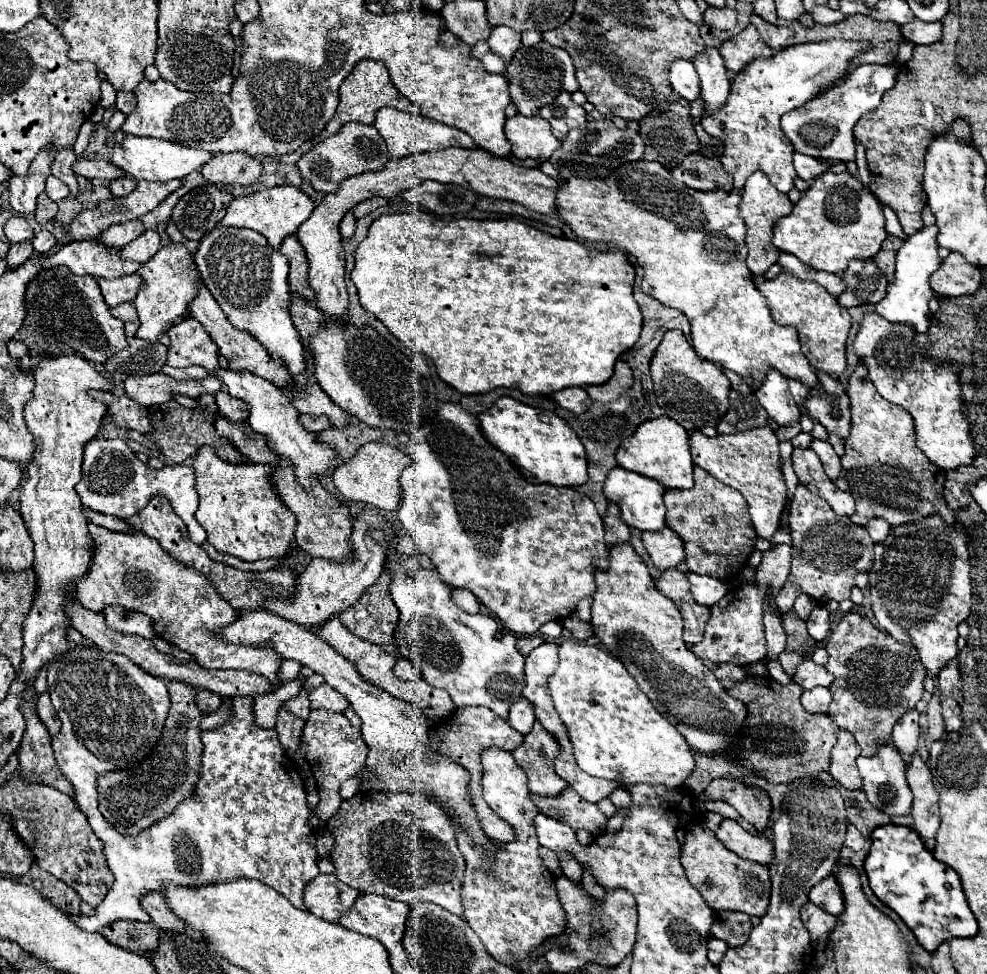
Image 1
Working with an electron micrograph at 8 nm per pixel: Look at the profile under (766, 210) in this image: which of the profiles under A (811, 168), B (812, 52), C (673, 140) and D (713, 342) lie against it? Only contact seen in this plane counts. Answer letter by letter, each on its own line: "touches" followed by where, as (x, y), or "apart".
A: apart
B: touches (767, 178)
C: apart
D: touches (744, 237)

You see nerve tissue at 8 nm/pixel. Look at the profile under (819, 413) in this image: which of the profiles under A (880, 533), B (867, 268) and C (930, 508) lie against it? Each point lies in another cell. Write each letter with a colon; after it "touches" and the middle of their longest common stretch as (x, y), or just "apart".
A: apart
B: apart
C: touches (849, 414)

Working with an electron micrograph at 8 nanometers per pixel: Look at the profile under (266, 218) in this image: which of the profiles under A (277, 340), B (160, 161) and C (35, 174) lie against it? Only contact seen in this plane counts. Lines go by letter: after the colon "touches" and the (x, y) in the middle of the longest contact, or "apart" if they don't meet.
A: touches (252, 229)
B: apart
C: apart

